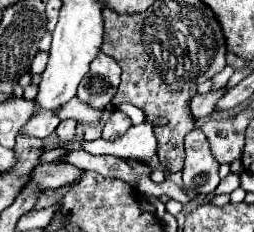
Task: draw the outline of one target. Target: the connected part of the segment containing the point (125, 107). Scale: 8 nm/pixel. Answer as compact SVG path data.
M121 103L119 109L125 111L125 113L131 117L131 123L133 123L133 125L139 125L139 123L145 121L145 113L141 113L141 111L139 111L137 107L133 107L131 103Z

